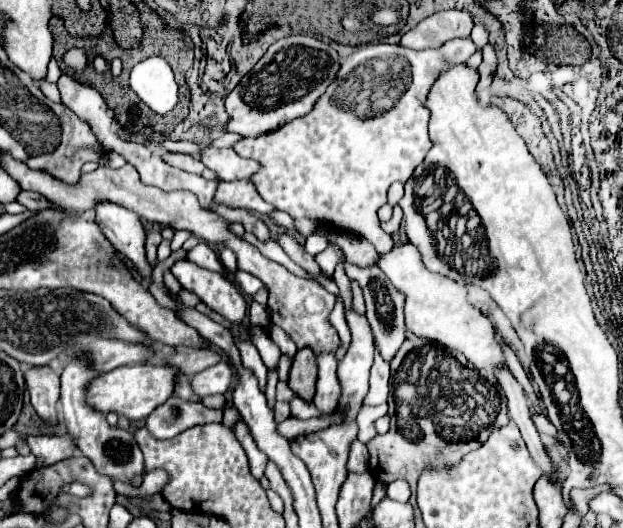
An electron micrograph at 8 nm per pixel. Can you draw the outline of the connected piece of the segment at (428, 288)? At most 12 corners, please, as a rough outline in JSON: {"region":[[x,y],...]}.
{"region":[[401,244],[379,268],[405,294],[407,330],[507,366],[493,324],[465,286]]}

